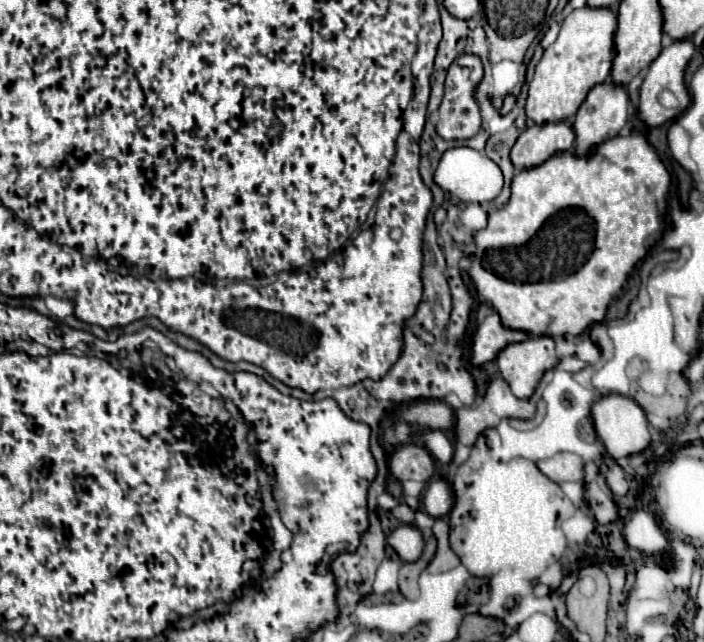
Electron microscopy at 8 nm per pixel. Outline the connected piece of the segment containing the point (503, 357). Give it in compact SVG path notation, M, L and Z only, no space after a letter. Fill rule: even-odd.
M532 336L524 342L508 344L496 362L516 398L530 398L542 374L558 364L556 342L550 336Z

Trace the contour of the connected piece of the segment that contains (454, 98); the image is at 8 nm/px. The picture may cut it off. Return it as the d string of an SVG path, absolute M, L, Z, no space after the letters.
M464 54L460 56L450 68L448 68L448 76L446 76L446 86L444 86L444 100L440 104L440 118L436 124L438 134L444 140L466 140L478 134L480 126L482 126L482 118L480 118L480 106L474 98L474 92L478 88L478 84L482 82L484 70L482 70L482 62L472 56L472 54Z

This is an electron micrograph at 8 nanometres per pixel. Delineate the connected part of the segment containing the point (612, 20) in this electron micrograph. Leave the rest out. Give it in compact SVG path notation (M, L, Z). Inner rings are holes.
M576 8L572 10L560 28L560 34L552 46L544 50L542 60L536 66L534 80L528 88L526 114L532 122L560 122L570 120L586 94L610 76L612 62L616 56L614 34L616 34L616 14L610 8Z

